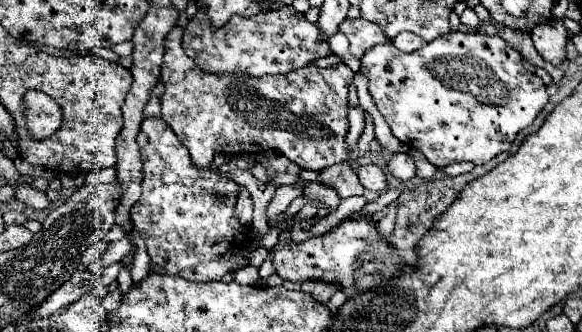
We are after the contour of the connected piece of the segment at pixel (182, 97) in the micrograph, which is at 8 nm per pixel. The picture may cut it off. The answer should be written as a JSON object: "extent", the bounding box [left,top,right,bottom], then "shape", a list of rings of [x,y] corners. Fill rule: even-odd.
{"extent":[161,25,353,171],"shape":[[[179,25],[169,31],[165,37],[165,57],[161,65],[161,83],[165,85],[165,95],[161,97],[161,117],[175,131],[179,141],[187,147],[191,161],[197,169],[211,169],[215,153],[263,153],[279,151],[293,163],[303,169],[321,171],[329,165],[349,161],[351,151],[347,149],[345,135],[349,133],[349,99],[347,91],[353,83],[353,71],[345,65],[331,65],[321,69],[317,65],[307,65],[285,75],[265,75],[265,77],[247,77],[247,75],[209,75],[201,73],[199,67],[191,63],[181,47],[183,31]]]}

